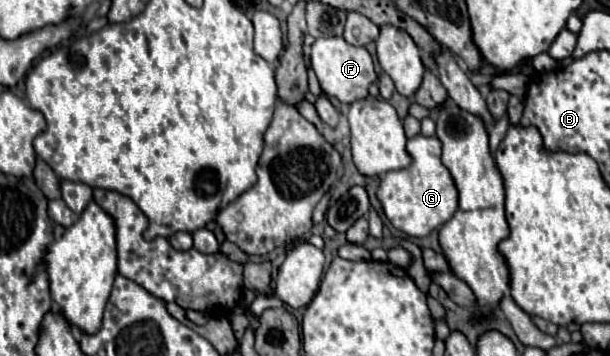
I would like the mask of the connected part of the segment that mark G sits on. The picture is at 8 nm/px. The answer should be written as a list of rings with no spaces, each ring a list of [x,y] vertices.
[[[411,137],[407,141],[407,153],[411,155],[411,165],[403,171],[385,173],[377,189],[377,199],[395,229],[411,237],[427,237],[457,211],[457,191],[447,167],[441,163],[441,147],[437,137]]]

